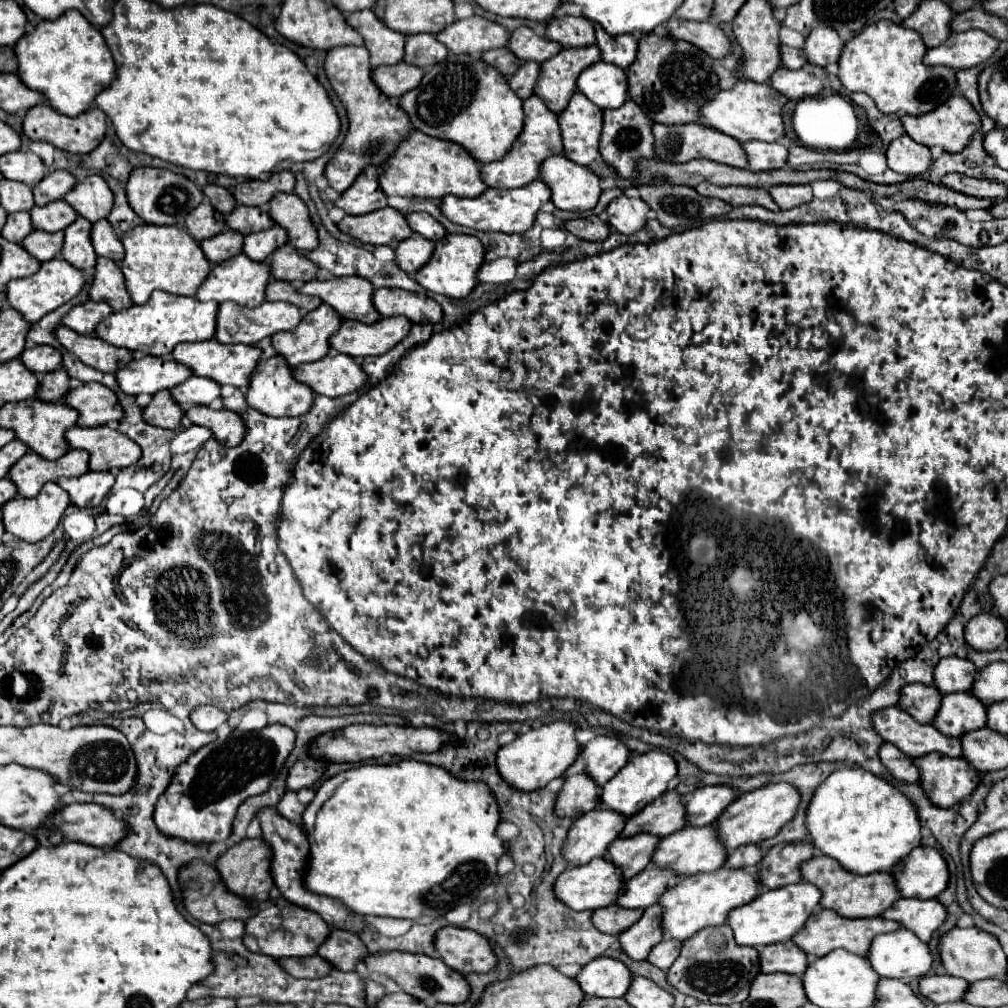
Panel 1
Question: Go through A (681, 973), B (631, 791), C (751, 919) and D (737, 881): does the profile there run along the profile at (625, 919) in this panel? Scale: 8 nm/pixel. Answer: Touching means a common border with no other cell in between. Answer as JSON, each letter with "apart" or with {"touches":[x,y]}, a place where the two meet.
{"A":"apart","B":"apart","C":"apart","D":"apart"}

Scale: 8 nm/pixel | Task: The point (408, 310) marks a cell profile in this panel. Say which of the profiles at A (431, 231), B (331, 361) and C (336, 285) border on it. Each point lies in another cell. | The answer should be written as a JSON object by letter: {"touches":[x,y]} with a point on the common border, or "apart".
{"A":"apart","B":"apart","C":{"touches":[373,304]}}

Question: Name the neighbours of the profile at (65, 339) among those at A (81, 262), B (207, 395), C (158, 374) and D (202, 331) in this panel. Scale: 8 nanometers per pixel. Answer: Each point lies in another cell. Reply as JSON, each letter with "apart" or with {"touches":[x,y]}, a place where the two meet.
{"A":"apart","B":"apart","C":{"touches":[123,366]},"D":{"touches":[111,344]}}

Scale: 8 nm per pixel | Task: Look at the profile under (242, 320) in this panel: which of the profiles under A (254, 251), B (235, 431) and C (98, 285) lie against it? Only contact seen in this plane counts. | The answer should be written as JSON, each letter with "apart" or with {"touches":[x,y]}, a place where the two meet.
{"A":"apart","B":"apart","C":"apart"}

